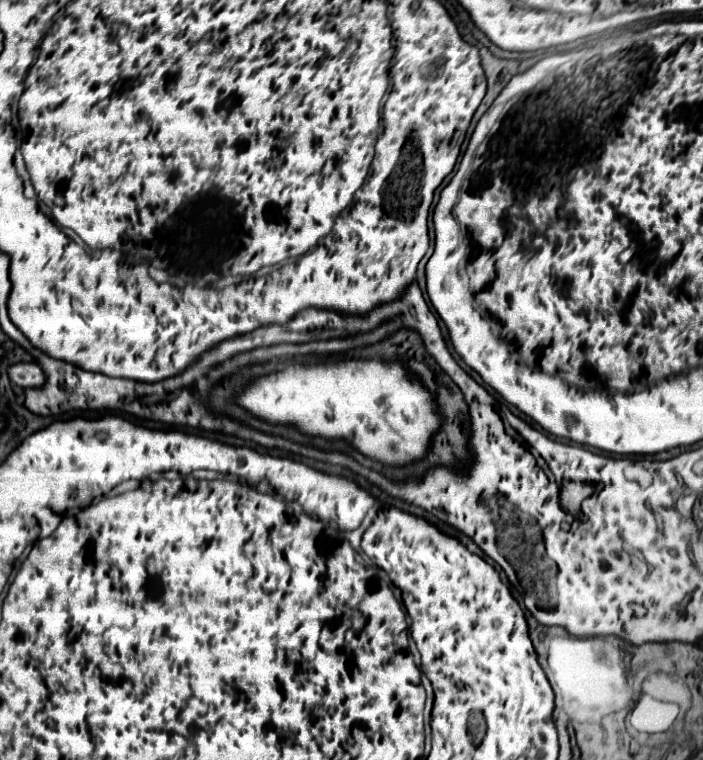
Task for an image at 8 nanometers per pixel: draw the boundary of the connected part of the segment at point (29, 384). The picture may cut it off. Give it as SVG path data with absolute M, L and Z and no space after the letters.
M16 362L8 368L8 376L20 388L36 388L44 384L44 374L36 362Z

